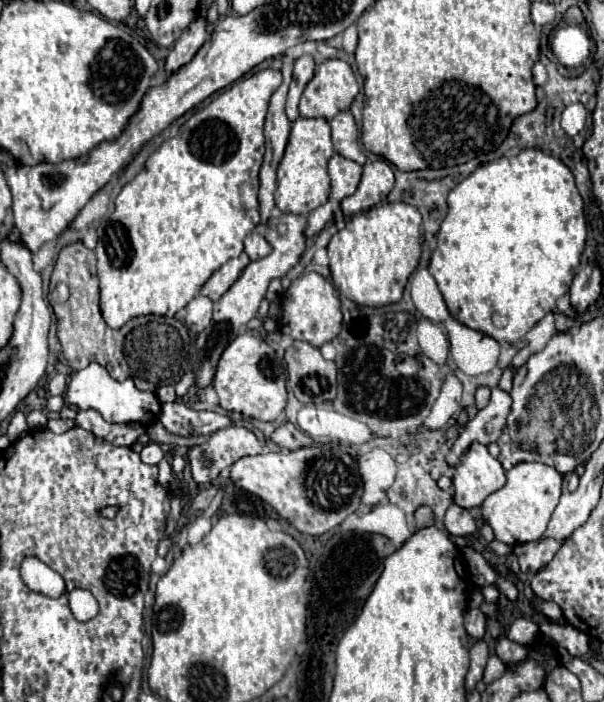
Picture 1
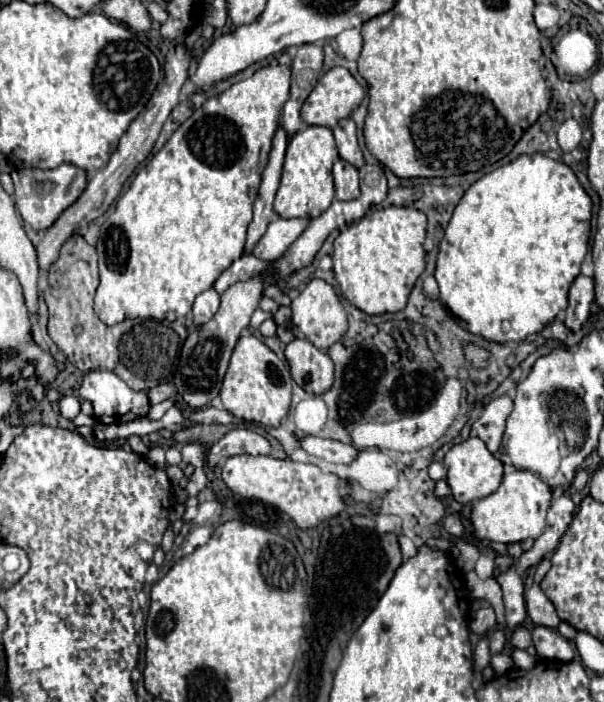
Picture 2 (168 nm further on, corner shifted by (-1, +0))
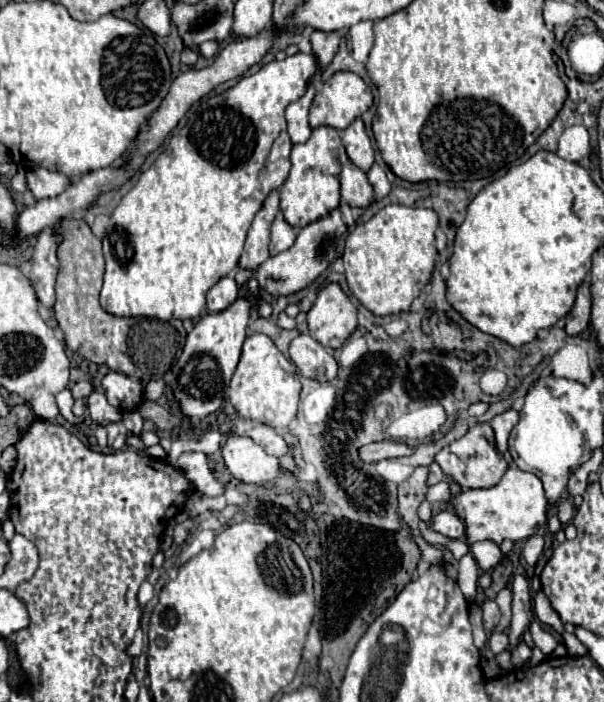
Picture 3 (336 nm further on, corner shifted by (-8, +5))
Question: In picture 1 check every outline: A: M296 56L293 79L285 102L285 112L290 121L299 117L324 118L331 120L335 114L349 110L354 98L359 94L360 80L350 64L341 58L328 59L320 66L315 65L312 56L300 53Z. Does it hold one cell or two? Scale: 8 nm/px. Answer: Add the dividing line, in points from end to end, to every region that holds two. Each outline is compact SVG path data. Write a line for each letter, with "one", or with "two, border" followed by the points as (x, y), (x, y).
A: two, border (316, 66), (313, 75), (303, 87), (303, 92), (299, 97), (297, 105), (299, 116)

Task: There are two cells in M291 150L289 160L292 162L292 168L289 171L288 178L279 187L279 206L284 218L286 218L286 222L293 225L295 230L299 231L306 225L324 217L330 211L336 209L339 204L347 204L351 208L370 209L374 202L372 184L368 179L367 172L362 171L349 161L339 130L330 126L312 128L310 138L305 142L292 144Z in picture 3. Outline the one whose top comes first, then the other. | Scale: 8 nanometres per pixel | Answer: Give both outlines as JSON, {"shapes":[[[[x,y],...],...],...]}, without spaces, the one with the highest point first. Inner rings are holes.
{"shapes":[[[[330,126],[312,128],[307,141],[292,144],[289,160],[292,168],[288,178],[279,187],[279,206],[286,222],[299,231],[330,213],[341,204],[339,175],[346,164],[346,150],[340,138],[340,131]]],[[[347,160],[342,166],[340,175],[341,204],[347,204],[351,208],[361,207],[370,209],[374,202],[373,188],[367,172]]]]}

